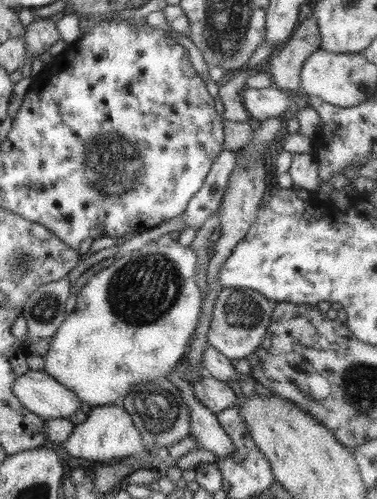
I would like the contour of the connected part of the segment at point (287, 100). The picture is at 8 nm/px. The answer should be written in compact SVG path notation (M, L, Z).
M247 87L240 93L244 107L259 122L267 118L282 118L285 108L309 106L309 96L300 92L290 93L270 88Z

